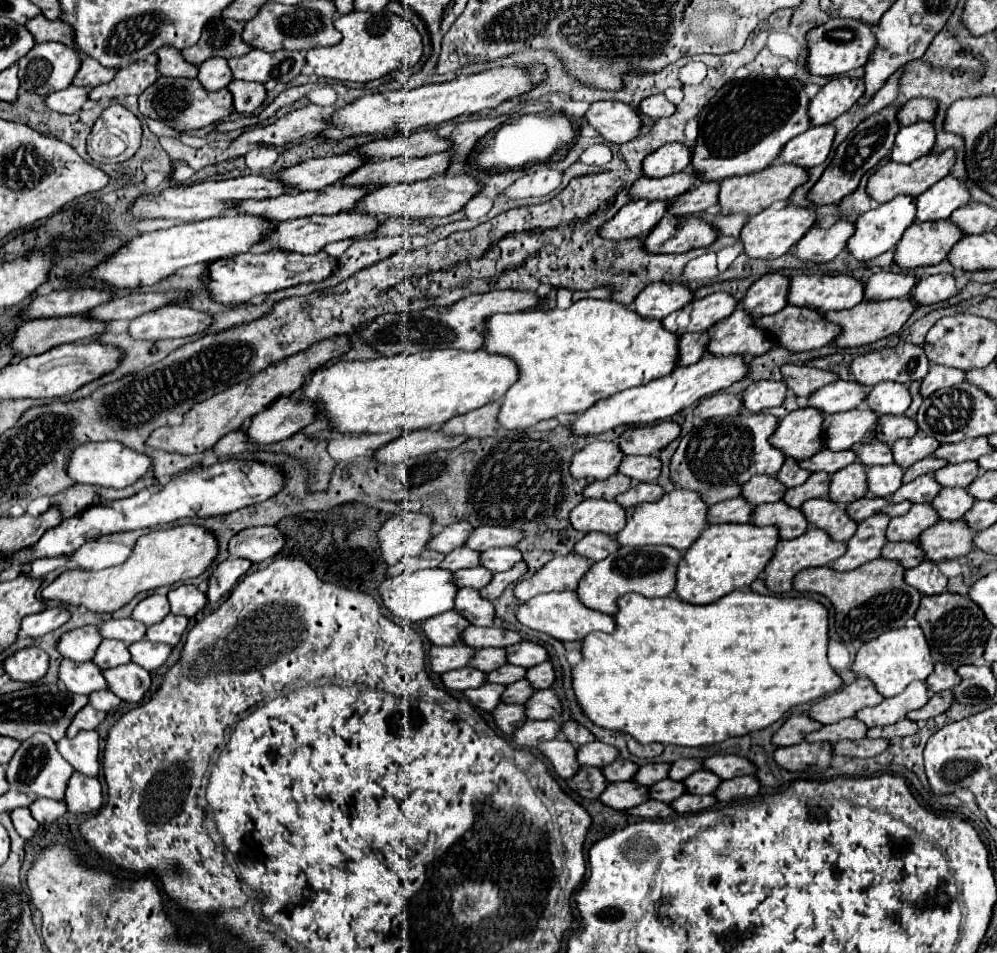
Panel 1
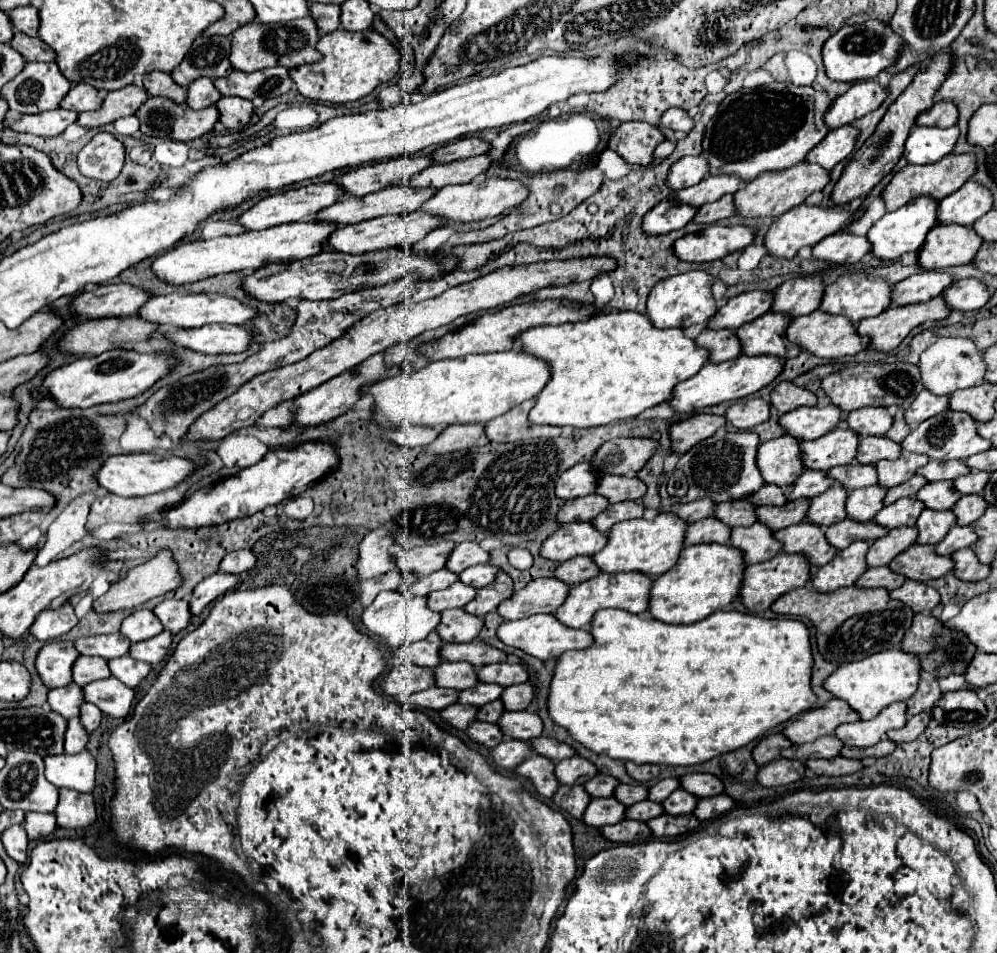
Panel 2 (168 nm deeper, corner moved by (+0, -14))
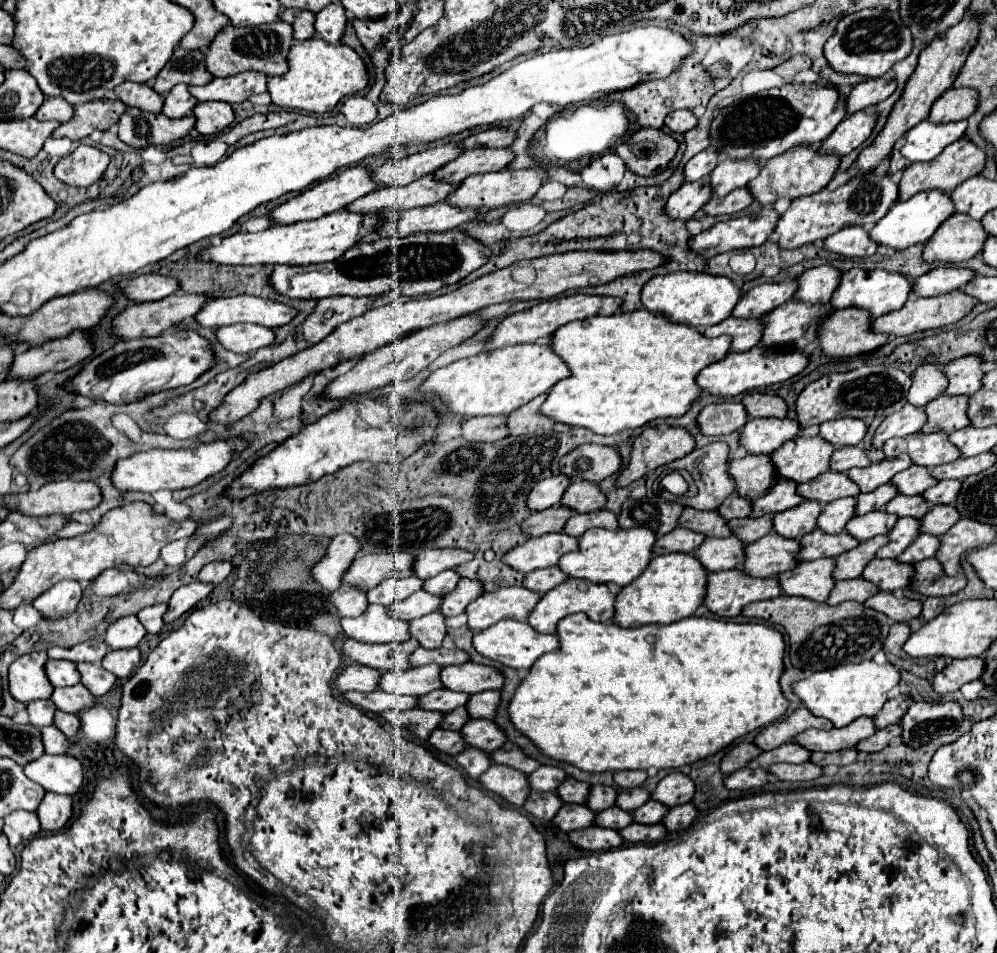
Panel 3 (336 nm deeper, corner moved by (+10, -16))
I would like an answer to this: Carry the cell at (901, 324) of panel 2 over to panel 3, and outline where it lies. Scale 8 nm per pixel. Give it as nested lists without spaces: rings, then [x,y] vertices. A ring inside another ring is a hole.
[[[953,290],[949,294],[941,294],[941,296],[933,296],[933,298],[917,298],[917,300],[907,300],[907,304],[901,310],[883,314],[879,318],[873,320],[871,328],[875,332],[885,332],[891,338],[895,336],[909,336],[913,332],[923,332],[923,330],[931,330],[931,328],[943,328],[949,324],[959,322],[963,316],[967,316],[975,306],[979,304],[977,298],[965,294],[963,290]]]

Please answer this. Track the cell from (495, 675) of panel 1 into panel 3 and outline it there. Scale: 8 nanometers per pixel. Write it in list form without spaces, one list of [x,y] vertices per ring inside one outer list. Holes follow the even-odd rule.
[[[433,690],[429,694],[423,694],[417,698],[417,708],[421,710],[433,710],[433,712],[451,712],[453,708],[465,706],[465,700],[469,700],[469,696],[461,694],[461,692],[449,692],[449,690]]]

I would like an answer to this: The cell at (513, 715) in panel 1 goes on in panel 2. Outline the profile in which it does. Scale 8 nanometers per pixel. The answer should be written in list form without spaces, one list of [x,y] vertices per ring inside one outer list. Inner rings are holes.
[[[475,720],[469,728],[467,728],[467,734],[469,738],[473,738],[475,742],[487,746],[487,748],[493,748],[497,746],[501,740],[503,740],[503,732],[497,724],[489,724],[489,722],[479,722]]]

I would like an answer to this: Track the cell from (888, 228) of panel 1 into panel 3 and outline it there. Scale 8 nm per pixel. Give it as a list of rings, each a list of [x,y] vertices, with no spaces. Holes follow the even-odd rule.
[[[927,190],[927,192],[919,192],[913,198],[905,200],[905,202],[897,202],[889,214],[885,214],[885,218],[881,218],[877,222],[877,226],[869,232],[873,236],[873,240],[877,240],[881,246],[889,246],[893,250],[897,248],[909,248],[913,244],[923,244],[927,242],[935,230],[949,218],[955,214],[955,206],[951,200],[951,194],[941,192],[941,190]]]

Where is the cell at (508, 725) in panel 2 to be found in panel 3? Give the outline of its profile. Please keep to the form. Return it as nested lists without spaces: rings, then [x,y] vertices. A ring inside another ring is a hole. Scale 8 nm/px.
[[[469,720],[459,732],[467,746],[483,752],[493,752],[507,742],[505,734],[491,720]]]

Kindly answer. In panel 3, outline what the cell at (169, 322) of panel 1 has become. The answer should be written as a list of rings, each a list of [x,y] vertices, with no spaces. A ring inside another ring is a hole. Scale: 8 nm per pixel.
[[[231,324],[231,326],[221,326],[217,330],[219,342],[239,354],[249,354],[259,348],[275,344],[275,332],[265,326],[257,324]]]

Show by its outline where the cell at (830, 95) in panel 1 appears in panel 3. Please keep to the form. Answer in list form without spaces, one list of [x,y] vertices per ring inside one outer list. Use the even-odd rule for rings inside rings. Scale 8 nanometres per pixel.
[[[867,78],[865,82],[859,82],[847,96],[849,114],[879,104],[881,100],[889,98],[895,92],[895,88],[897,88],[897,82],[887,78]]]

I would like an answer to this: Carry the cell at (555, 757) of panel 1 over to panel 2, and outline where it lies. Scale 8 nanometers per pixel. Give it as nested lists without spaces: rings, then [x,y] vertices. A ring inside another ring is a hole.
[[[531,754],[527,760],[521,762],[519,768],[515,768],[519,776],[529,778],[535,784],[535,790],[543,798],[553,798],[553,794],[559,788],[559,780],[555,776],[555,764],[547,760],[541,754]]]

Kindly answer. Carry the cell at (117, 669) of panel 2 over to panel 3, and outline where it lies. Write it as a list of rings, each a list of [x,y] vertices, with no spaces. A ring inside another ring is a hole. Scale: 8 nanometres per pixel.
[[[81,662],[77,664],[77,672],[81,676],[81,684],[91,692],[91,696],[97,696],[97,698],[107,694],[117,682],[117,678],[111,676],[111,672],[105,672],[99,664]]]

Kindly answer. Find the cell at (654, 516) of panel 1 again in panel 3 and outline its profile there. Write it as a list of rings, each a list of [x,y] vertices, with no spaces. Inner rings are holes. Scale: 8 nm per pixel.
[[[591,528],[579,538],[579,548],[561,556],[557,566],[571,578],[585,578],[593,584],[617,584],[623,588],[633,582],[643,572],[643,568],[647,568],[653,556],[653,538],[657,536],[647,528],[631,528],[629,532]]]

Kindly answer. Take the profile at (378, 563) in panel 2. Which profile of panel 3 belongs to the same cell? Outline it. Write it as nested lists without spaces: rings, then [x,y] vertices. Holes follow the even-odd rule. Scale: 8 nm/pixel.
[[[339,534],[331,538],[325,556],[309,570],[313,582],[317,582],[325,592],[333,592],[341,584],[341,572],[349,568],[349,560],[359,552],[359,544],[355,536]]]

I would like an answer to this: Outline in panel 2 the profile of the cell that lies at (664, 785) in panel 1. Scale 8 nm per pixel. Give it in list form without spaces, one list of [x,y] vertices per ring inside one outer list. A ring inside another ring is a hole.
[[[643,800],[643,802],[639,802],[627,810],[627,818],[643,820],[643,822],[647,822],[655,816],[661,816],[661,814],[663,814],[661,802],[653,802],[653,800]]]

